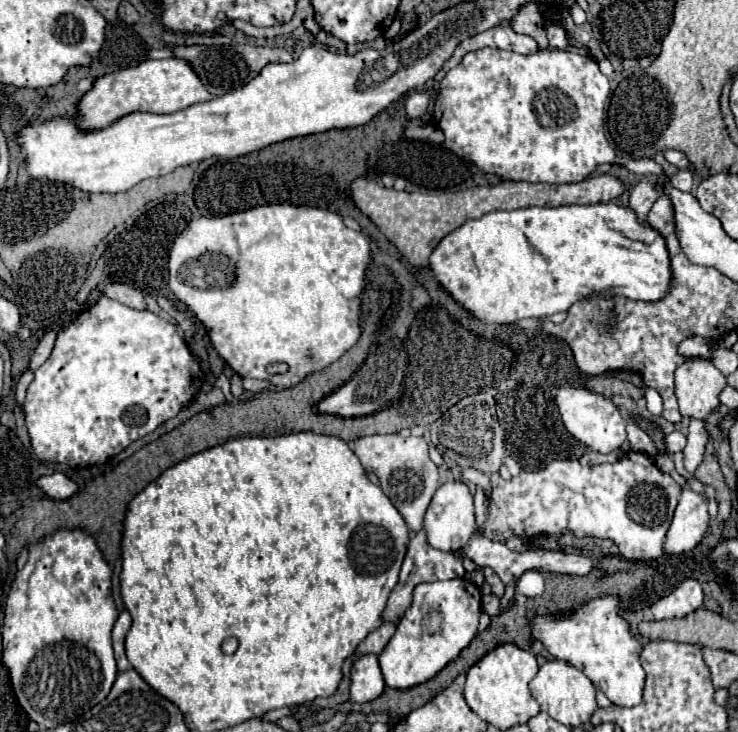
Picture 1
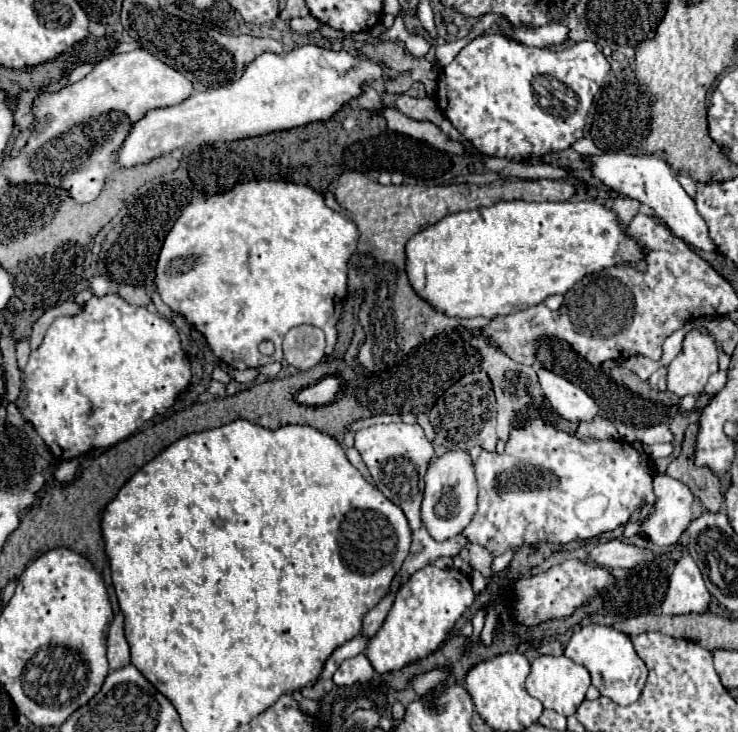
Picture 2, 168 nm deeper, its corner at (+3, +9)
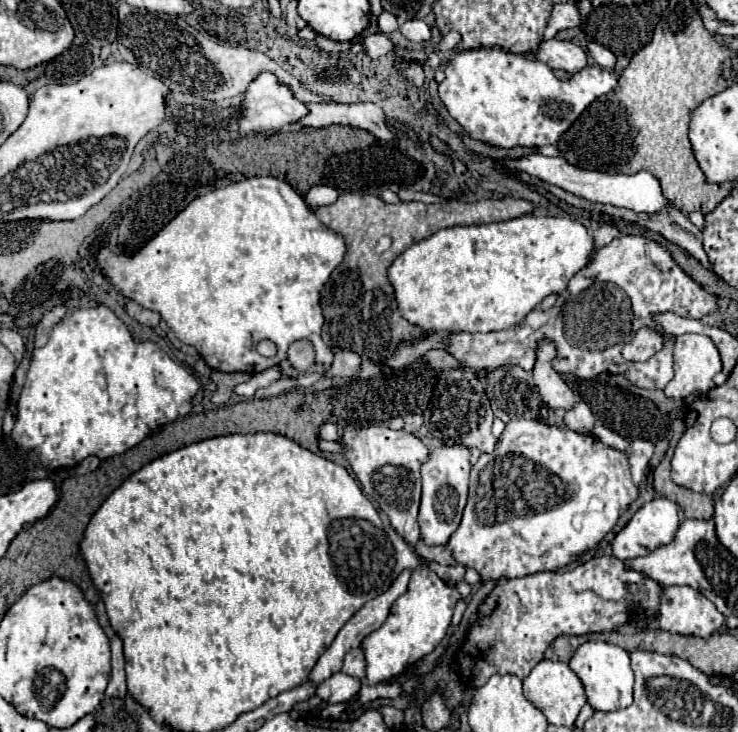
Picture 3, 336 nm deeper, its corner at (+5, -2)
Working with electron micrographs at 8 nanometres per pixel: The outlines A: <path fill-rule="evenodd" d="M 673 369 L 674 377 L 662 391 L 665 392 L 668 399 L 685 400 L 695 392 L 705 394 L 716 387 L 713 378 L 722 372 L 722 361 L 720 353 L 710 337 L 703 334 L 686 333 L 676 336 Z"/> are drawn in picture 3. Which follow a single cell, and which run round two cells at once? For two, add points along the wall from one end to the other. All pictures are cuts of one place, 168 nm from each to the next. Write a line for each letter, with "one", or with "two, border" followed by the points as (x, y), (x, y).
A: one

